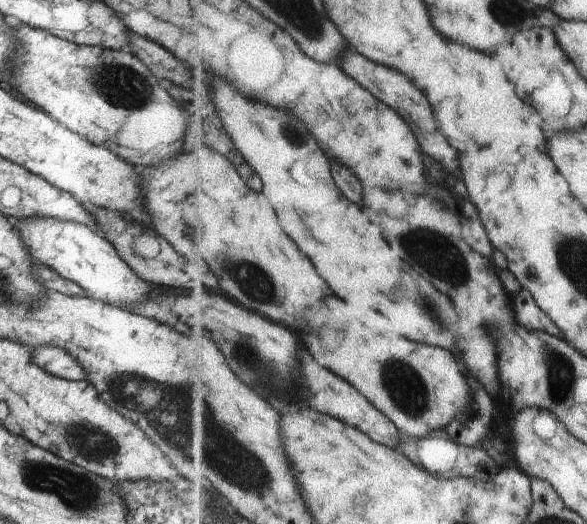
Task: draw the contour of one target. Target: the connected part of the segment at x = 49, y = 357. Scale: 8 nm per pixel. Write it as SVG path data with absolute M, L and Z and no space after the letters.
M37 347L33 349L33 363L43 371L63 377L63 379L83 379L81 365L63 349L57 347Z

